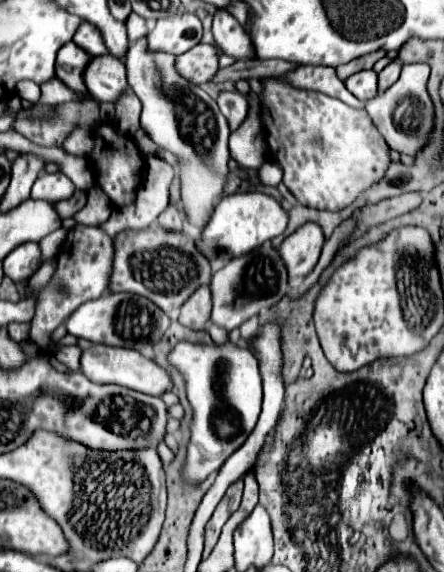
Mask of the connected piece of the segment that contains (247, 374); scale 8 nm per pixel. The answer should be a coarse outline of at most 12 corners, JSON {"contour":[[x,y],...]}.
{"contour":[[238,345],[170,353],[194,409],[184,479],[212,477],[262,411]]}

